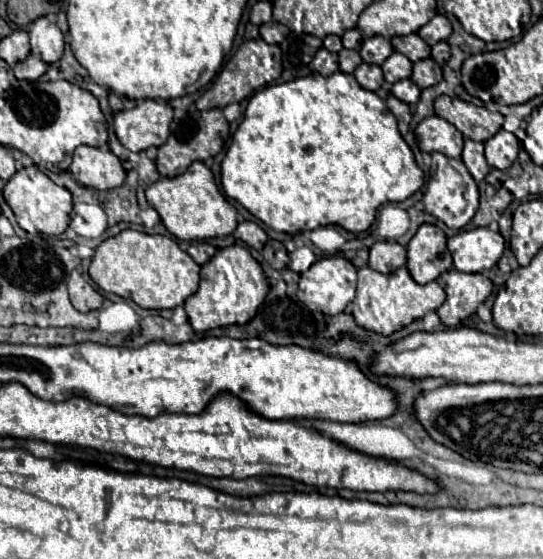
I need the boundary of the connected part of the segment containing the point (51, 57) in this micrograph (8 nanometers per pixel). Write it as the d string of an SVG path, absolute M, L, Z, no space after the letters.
M39 17L37 21L33 21L29 27L29 35L33 55L41 57L45 63L55 63L61 59L65 39L61 29L49 17Z

